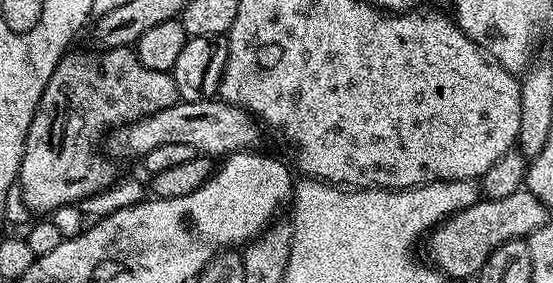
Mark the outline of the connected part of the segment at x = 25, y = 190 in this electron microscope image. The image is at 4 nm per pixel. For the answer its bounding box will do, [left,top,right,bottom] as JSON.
[18,48,178,215]

